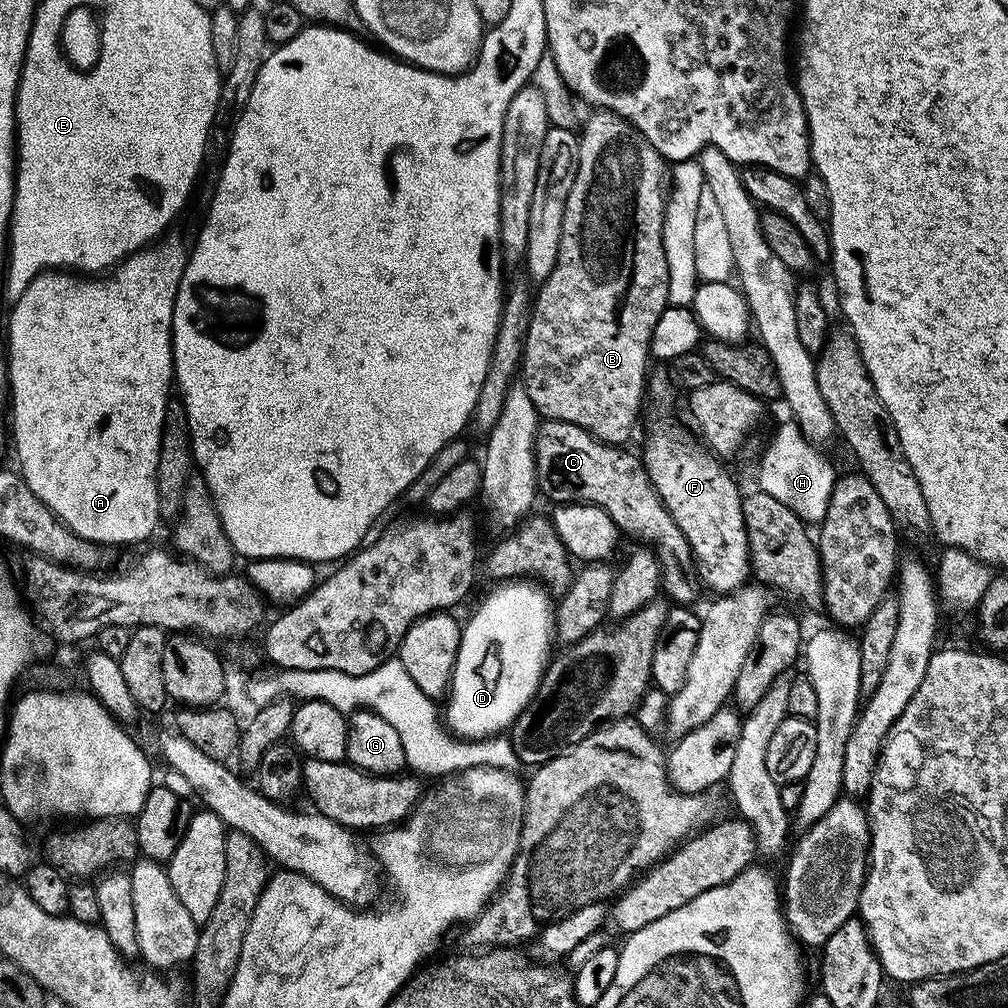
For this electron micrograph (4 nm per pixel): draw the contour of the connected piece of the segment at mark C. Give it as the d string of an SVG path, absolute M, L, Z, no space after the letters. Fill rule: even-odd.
M544 420L541 423L538 434L536 435L536 482L539 488L539 491L542 493L543 499L544 496L548 500L553 500L551 503L553 505L559 506L561 504L593 504L598 506L602 510L606 510L606 514L610 514L610 518L615 522L617 529L621 533L624 532L628 536L633 536L634 539L640 540L641 545L651 546L658 559L660 559L660 582L662 585L662 592L665 597L673 605L676 606L692 606L695 605L695 600L699 598L700 592L702 593L702 585L700 582L700 574L696 571L696 562L692 558L692 551L690 546L686 542L686 538L682 534L682 530L678 530L678 526L674 522L674 518L666 510L666 506L663 502L660 501L660 495L654 490L654 486L650 482L648 477L648 472L644 468L643 459L639 455L636 456L632 452L627 452L629 449L624 446L617 446L615 444L603 444L600 440L595 440L593 436L588 433L582 426L574 426L574 422L562 422L561 420Z

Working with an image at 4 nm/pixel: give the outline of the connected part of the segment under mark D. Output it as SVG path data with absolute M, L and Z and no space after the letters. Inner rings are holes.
M516 578L511 582L500 582L497 583L495 587L496 589L473 610L472 617L469 618L468 624L466 620L460 634L460 645L458 646L458 654L456 655L456 665L452 671L452 683L450 685L450 691L446 696L446 701L448 700L446 724L447 727L460 738L487 738L511 729L512 723L523 714L528 704L535 699L536 693L539 692L541 688L546 669L550 664L550 655L548 656L548 651L552 648L552 640L554 644L554 600L551 600L553 597L549 595L539 583L529 582L524 578Z

